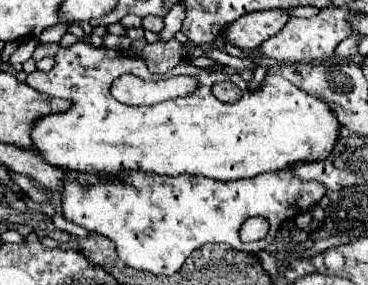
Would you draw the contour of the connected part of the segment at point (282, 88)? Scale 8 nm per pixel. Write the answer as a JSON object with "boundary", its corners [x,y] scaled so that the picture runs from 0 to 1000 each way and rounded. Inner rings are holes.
{"boundary":[[[212,144],[190,165],[163,165],[147,200],[147,235],[125,256],[120,249],[82,256],[71,291],[136,340],[185,347],[196,361],[196,375],[174,396],[141,396],[98,418],[98,432],[87,439],[82,481],[87,481],[92,523],[120,551],[125,572],[185,600],[212,600],[212,607],[321,614],[337,600],[380,600],[380,607],[424,607],[424,614],[457,614],[457,621],[554,614],[565,628],[592,628],[592,635],[668,628],[723,600],[777,593],[810,565],[886,558],[886,544],[902,530],[918,488],[918,453],[924,453],[918,418],[875,347],[842,340],[837,326],[815,319],[761,263],[723,263],[717,298],[707,298],[696,319],[679,319],[674,298],[647,263],[625,270],[587,249],[576,256],[565,242],[527,235],[500,207],[462,256],[418,263],[402,249],[386,200],[326,186],[283,158],[255,165],[239,144]],[[332,256],[386,263],[386,277],[402,277],[402,284],[435,284],[473,263],[522,263],[538,277],[543,298],[538,298],[538,319],[511,347],[457,347],[446,361],[408,368],[408,375],[353,375],[353,368],[321,361],[299,326],[299,298]],[[587,284],[630,284],[652,298],[658,347],[630,368],[592,354],[571,319],[571,305]]]}

